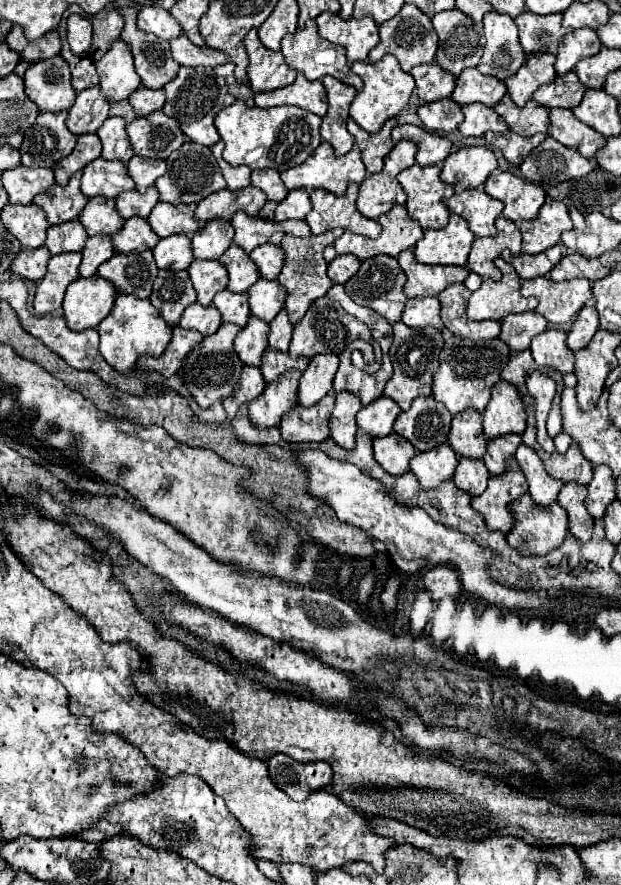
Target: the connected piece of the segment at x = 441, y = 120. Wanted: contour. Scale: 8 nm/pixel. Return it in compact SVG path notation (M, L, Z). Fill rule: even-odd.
M441 98L437 102L421 104L417 114L427 130L439 132L439 134L453 132L463 120L461 106L457 106L457 102L453 102L451 98Z

